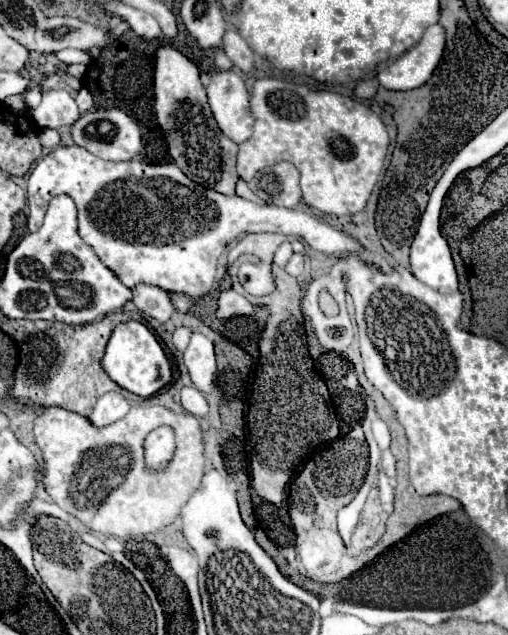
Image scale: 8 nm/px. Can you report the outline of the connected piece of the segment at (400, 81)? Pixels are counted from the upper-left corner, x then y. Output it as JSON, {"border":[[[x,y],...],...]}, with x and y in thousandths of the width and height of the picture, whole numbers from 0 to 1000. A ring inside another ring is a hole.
{"border":[[[856,38],[844,41],[821,72],[801,79],[793,88],[758,104],[742,126],[762,142],[813,142],[837,132],[860,107],[876,76],[876,47]]]}

